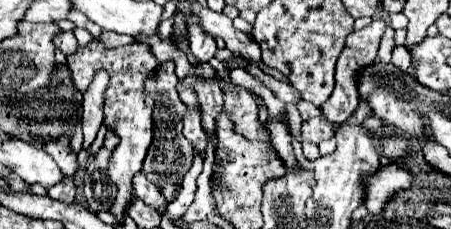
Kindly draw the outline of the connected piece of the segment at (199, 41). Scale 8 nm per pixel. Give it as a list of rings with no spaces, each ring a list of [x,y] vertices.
[[[190,25],[188,45],[190,45],[190,51],[192,51],[192,55],[194,55],[194,59],[198,63],[210,61],[214,57],[214,53],[216,53],[216,41],[214,41],[214,37],[208,35],[208,33],[204,33],[196,25]]]

